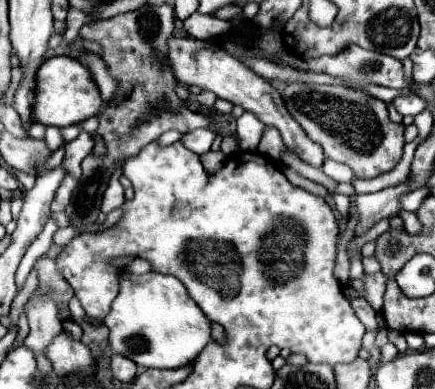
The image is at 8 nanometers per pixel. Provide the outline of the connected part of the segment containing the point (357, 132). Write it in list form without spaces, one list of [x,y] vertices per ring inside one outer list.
[[[293,82],[281,92],[285,108],[301,124],[305,134],[319,142],[325,156],[347,164],[357,178],[375,178],[393,170],[403,154],[403,124],[393,124],[387,106],[361,90],[345,86],[321,86]]]

